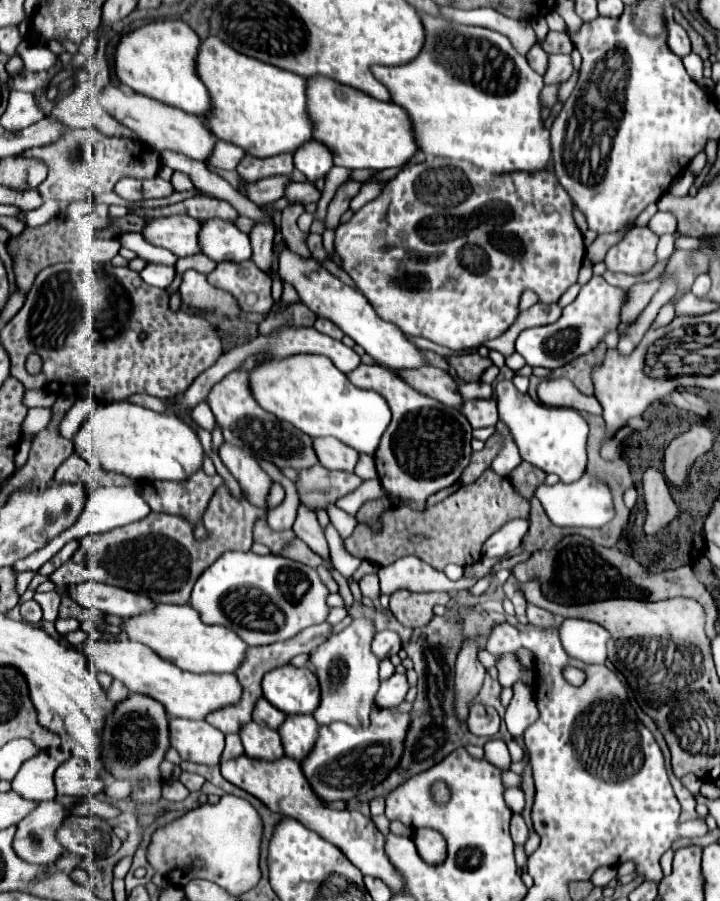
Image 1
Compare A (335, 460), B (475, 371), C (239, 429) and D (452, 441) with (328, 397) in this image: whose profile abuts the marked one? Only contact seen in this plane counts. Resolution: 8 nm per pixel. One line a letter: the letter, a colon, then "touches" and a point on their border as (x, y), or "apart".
A: touches (339, 440)
B: apart
C: touches (271, 412)
D: touches (385, 402)

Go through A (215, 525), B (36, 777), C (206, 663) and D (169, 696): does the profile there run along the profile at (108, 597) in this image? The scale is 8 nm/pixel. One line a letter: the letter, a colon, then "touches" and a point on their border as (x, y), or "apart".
A: touches (130, 590)
B: apart
C: touches (140, 612)
D: apart

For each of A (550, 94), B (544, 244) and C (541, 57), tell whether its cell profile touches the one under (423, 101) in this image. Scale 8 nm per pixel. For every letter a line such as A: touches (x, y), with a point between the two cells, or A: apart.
A: touches (540, 97)
B: touches (484, 168)
C: touches (531, 67)

